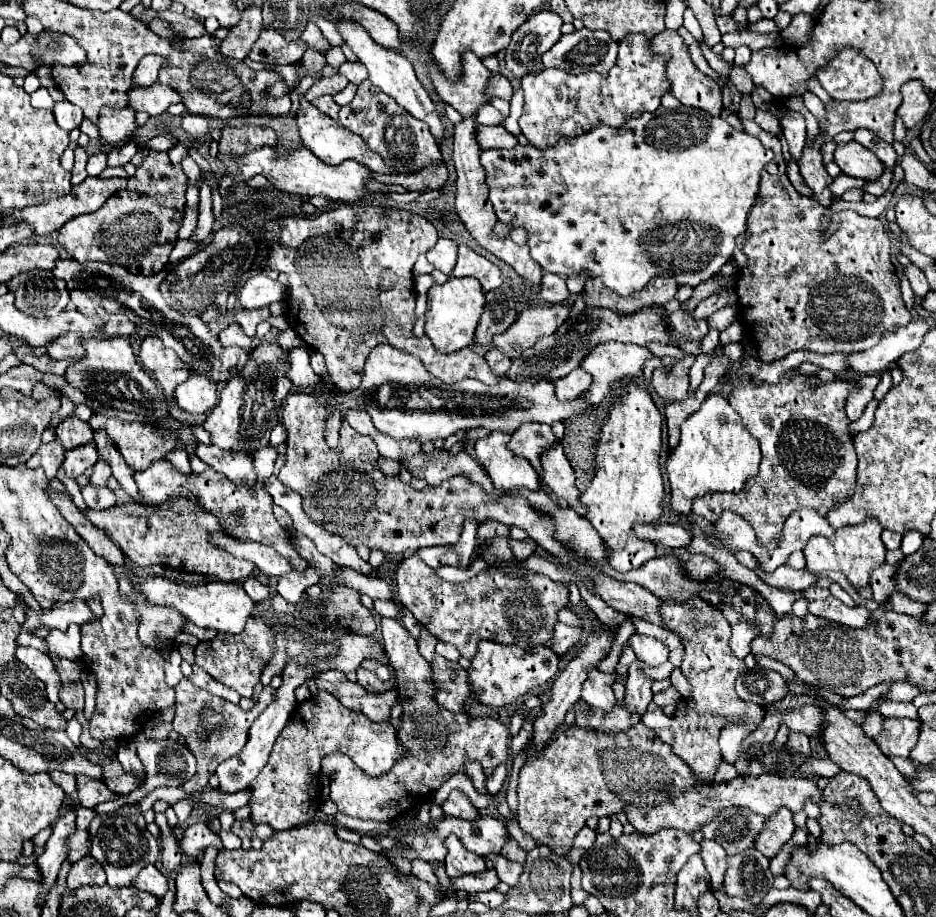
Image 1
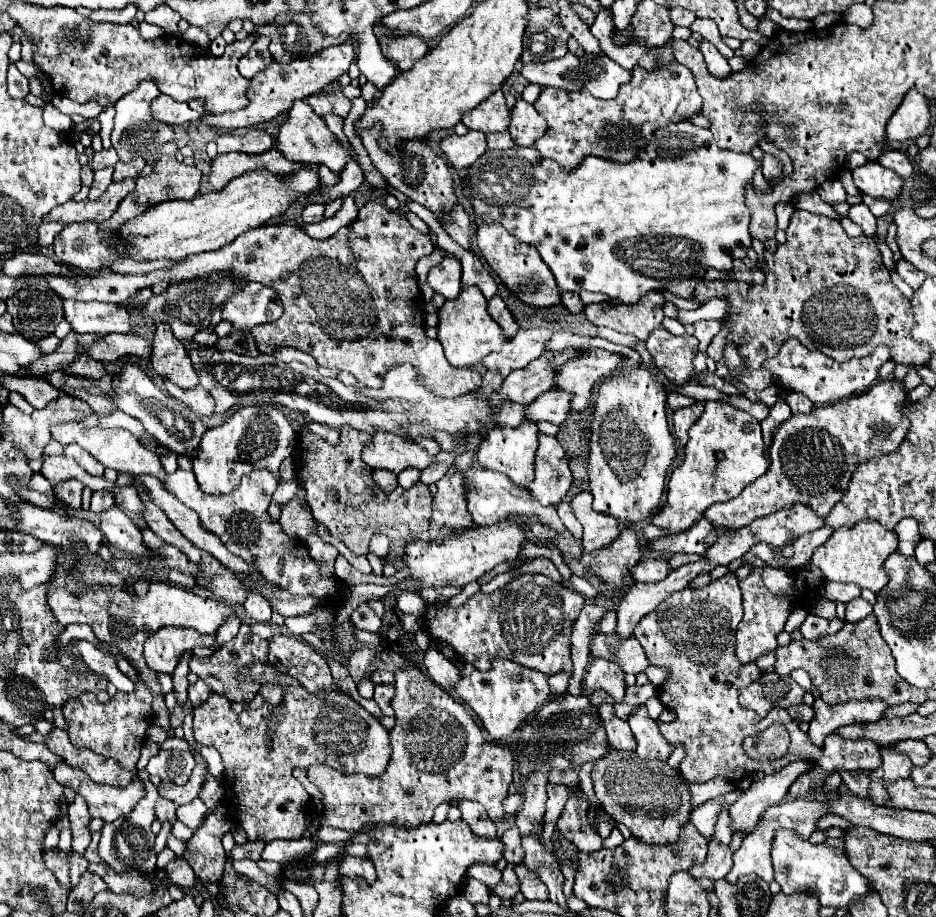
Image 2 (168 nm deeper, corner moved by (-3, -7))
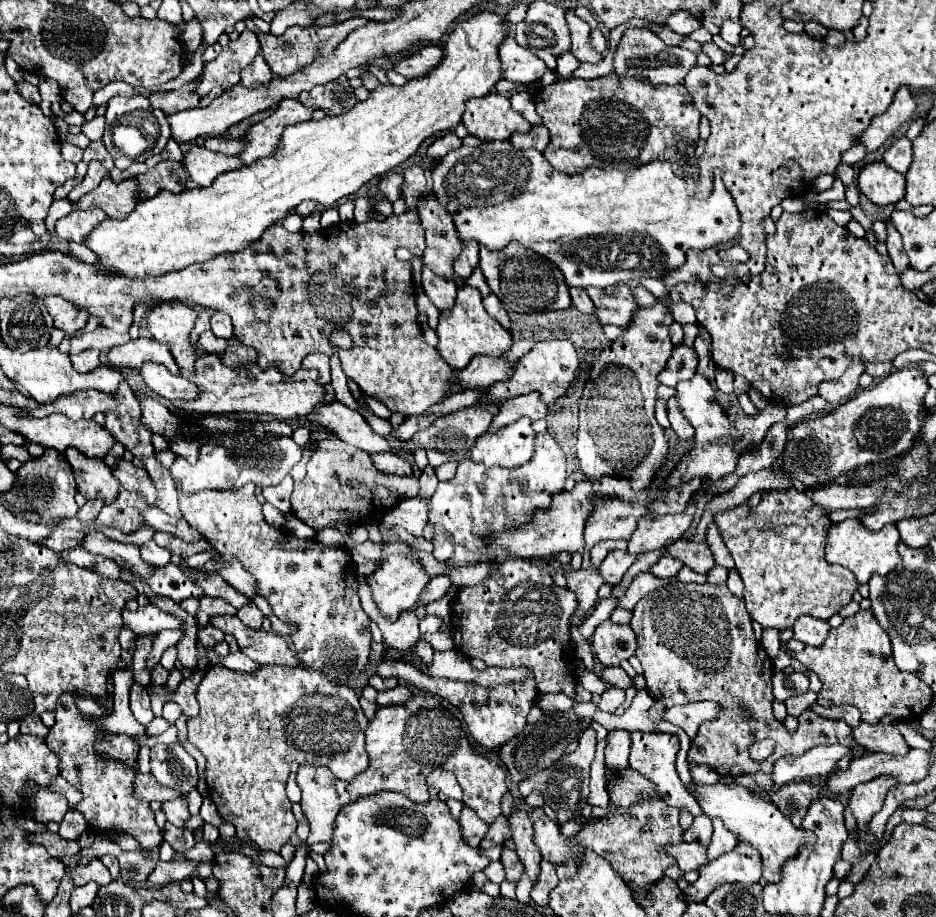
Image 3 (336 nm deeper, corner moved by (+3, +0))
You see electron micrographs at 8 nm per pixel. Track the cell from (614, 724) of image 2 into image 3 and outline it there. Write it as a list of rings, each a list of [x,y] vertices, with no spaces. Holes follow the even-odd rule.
[[[613,729],[607,735],[605,747],[605,763],[611,771],[619,771],[627,767],[629,751],[631,751],[631,733],[625,729]]]

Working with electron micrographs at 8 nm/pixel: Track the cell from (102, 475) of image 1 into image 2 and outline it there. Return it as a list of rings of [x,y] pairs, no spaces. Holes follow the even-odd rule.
[[[95,492],[91,496],[91,512],[103,512],[107,508],[111,508],[115,502],[113,502],[113,496],[109,492]]]

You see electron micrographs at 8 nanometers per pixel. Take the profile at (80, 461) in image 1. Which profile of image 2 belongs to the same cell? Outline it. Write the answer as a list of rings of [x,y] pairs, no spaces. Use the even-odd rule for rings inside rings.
[[[65,480],[53,486],[55,498],[67,508],[81,508],[81,490],[83,490],[83,484],[79,480]]]

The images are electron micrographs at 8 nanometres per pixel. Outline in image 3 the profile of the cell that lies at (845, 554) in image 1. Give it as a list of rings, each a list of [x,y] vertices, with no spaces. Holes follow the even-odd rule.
[[[845,519],[841,523],[831,525],[827,535],[827,545],[825,545],[825,559],[829,563],[839,563],[847,567],[859,583],[867,583],[875,573],[887,575],[899,563],[897,541],[899,541],[899,533],[895,525],[885,525],[879,531],[869,531],[859,521]]]

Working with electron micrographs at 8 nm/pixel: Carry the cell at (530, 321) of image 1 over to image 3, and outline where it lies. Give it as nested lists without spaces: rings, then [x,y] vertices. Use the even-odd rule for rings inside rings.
[[[477,355],[469,361],[469,365],[455,373],[455,385],[461,389],[471,387],[489,387],[497,381],[505,381],[509,373],[513,373],[515,363],[503,357],[489,357],[489,355]]]

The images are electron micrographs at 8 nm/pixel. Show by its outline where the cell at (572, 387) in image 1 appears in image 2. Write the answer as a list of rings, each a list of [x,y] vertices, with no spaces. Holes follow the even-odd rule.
[[[549,390],[543,396],[539,396],[539,400],[531,402],[529,406],[525,406],[527,412],[527,420],[529,422],[551,422],[551,424],[561,424],[567,414],[569,414],[569,404],[571,404],[571,396],[569,392],[563,390]]]

